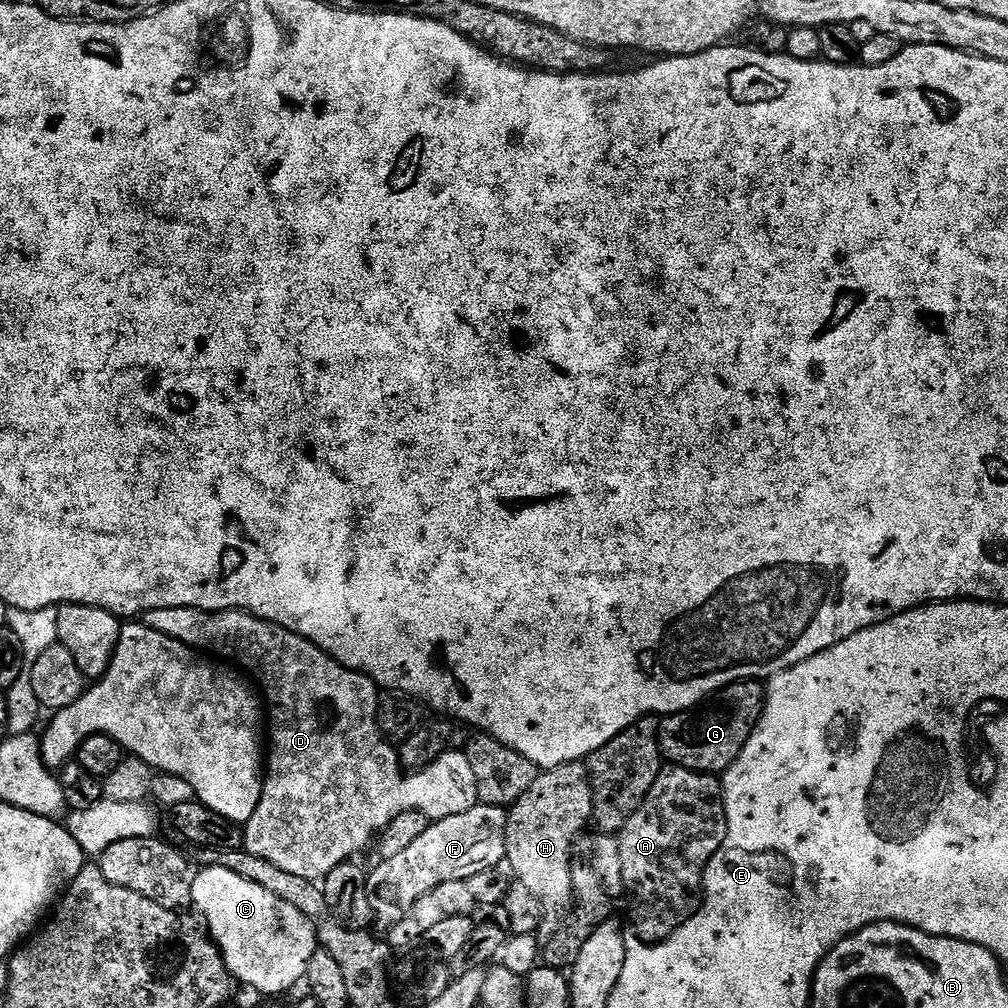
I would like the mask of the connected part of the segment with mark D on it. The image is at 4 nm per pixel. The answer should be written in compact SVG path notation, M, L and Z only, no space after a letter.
M186 606L150 610L143 613L142 623L201 654L211 654L233 665L241 664L249 672L247 675L260 683L259 691L266 701L266 736L272 741L266 744L264 785L258 810L254 810L248 823L243 825L243 851L254 854L254 858L264 858L286 870L286 874L320 882L330 870L356 858L398 814L421 812L428 821L435 822L454 814L466 814L466 810L476 807L474 770L470 770L463 751L442 754L442 758L430 766L406 774L399 751L380 731L380 721L376 718L380 705L377 684L364 673L345 668L298 633L268 620L259 620L248 612L203 612Z

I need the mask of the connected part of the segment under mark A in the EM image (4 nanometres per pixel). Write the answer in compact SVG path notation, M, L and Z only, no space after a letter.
M661 767L644 804L618 833L635 939L660 944L696 913L702 903L704 871L722 846L727 829L722 784L715 775Z

